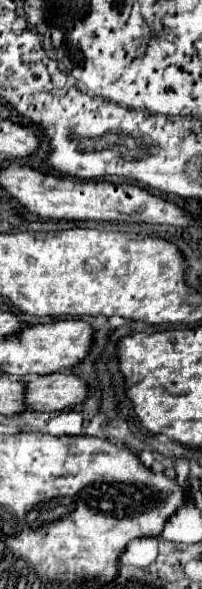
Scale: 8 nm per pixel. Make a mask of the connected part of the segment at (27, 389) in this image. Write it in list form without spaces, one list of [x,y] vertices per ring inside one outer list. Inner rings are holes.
[[[72,372],[38,376],[24,386],[24,406],[38,412],[58,412],[80,404],[86,398],[86,384]]]

